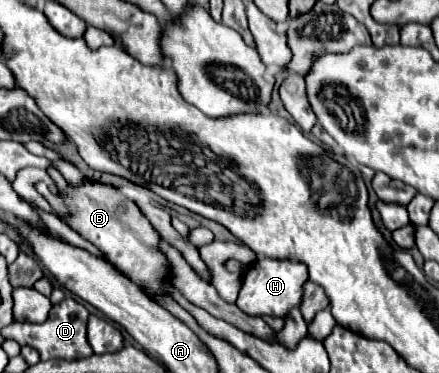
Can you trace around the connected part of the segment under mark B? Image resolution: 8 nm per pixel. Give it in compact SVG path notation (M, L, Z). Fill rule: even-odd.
M39 182L37 190L49 200L49 204L65 218L65 222L73 230L77 230L83 238L87 238L97 248L101 248L121 274L125 274L145 292L151 292L151 294L165 292L161 280L169 278L169 270L167 270L165 256L157 250L159 236L157 232L153 232L153 226L141 214L137 204L125 198L119 188L95 182L95 184L85 184L83 188L69 186L69 194L53 196L47 190L47 186Z

